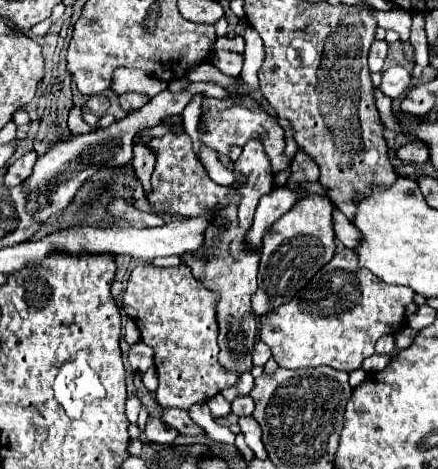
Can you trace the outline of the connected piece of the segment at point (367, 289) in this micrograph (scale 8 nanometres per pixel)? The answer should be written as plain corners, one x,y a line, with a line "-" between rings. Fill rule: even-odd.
343,248
291,302
261,316
261,340
271,348
281,368
325,364
353,372
367,356
375,354
375,342
381,336
395,334
405,326
405,306
413,302
413,296
411,288
389,286
365,268
357,270
353,250

